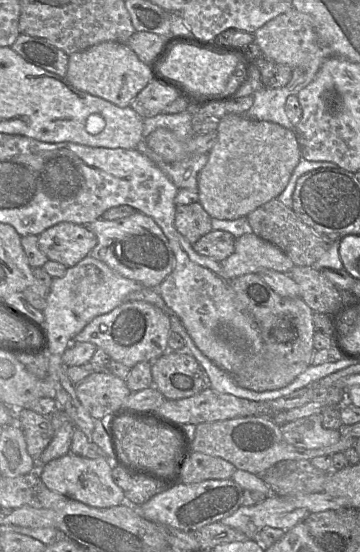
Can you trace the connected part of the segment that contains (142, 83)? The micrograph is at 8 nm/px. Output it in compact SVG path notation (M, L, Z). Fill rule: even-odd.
M101 42L69 56L67 80L77 89L105 99L118 107L127 107L151 81L147 64L125 43Z

